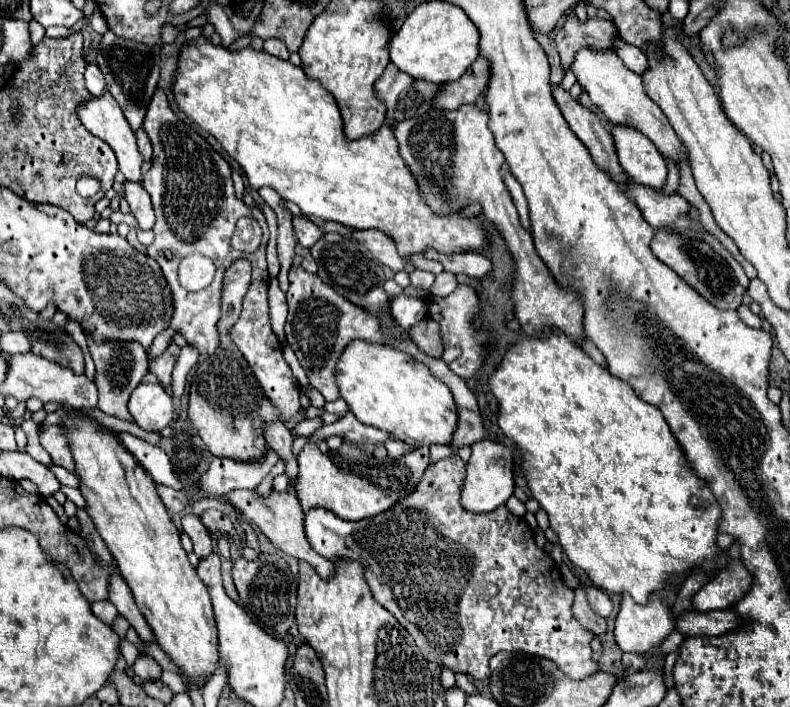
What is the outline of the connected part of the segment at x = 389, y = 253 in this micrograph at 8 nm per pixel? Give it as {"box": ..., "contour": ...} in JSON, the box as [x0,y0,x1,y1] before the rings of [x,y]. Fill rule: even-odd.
{"box":[350,230,406,272],"contour":[[[350,230],[350,238],[360,242],[380,264],[388,266],[392,272],[404,268],[406,258],[396,252],[396,242],[380,230]]]}

